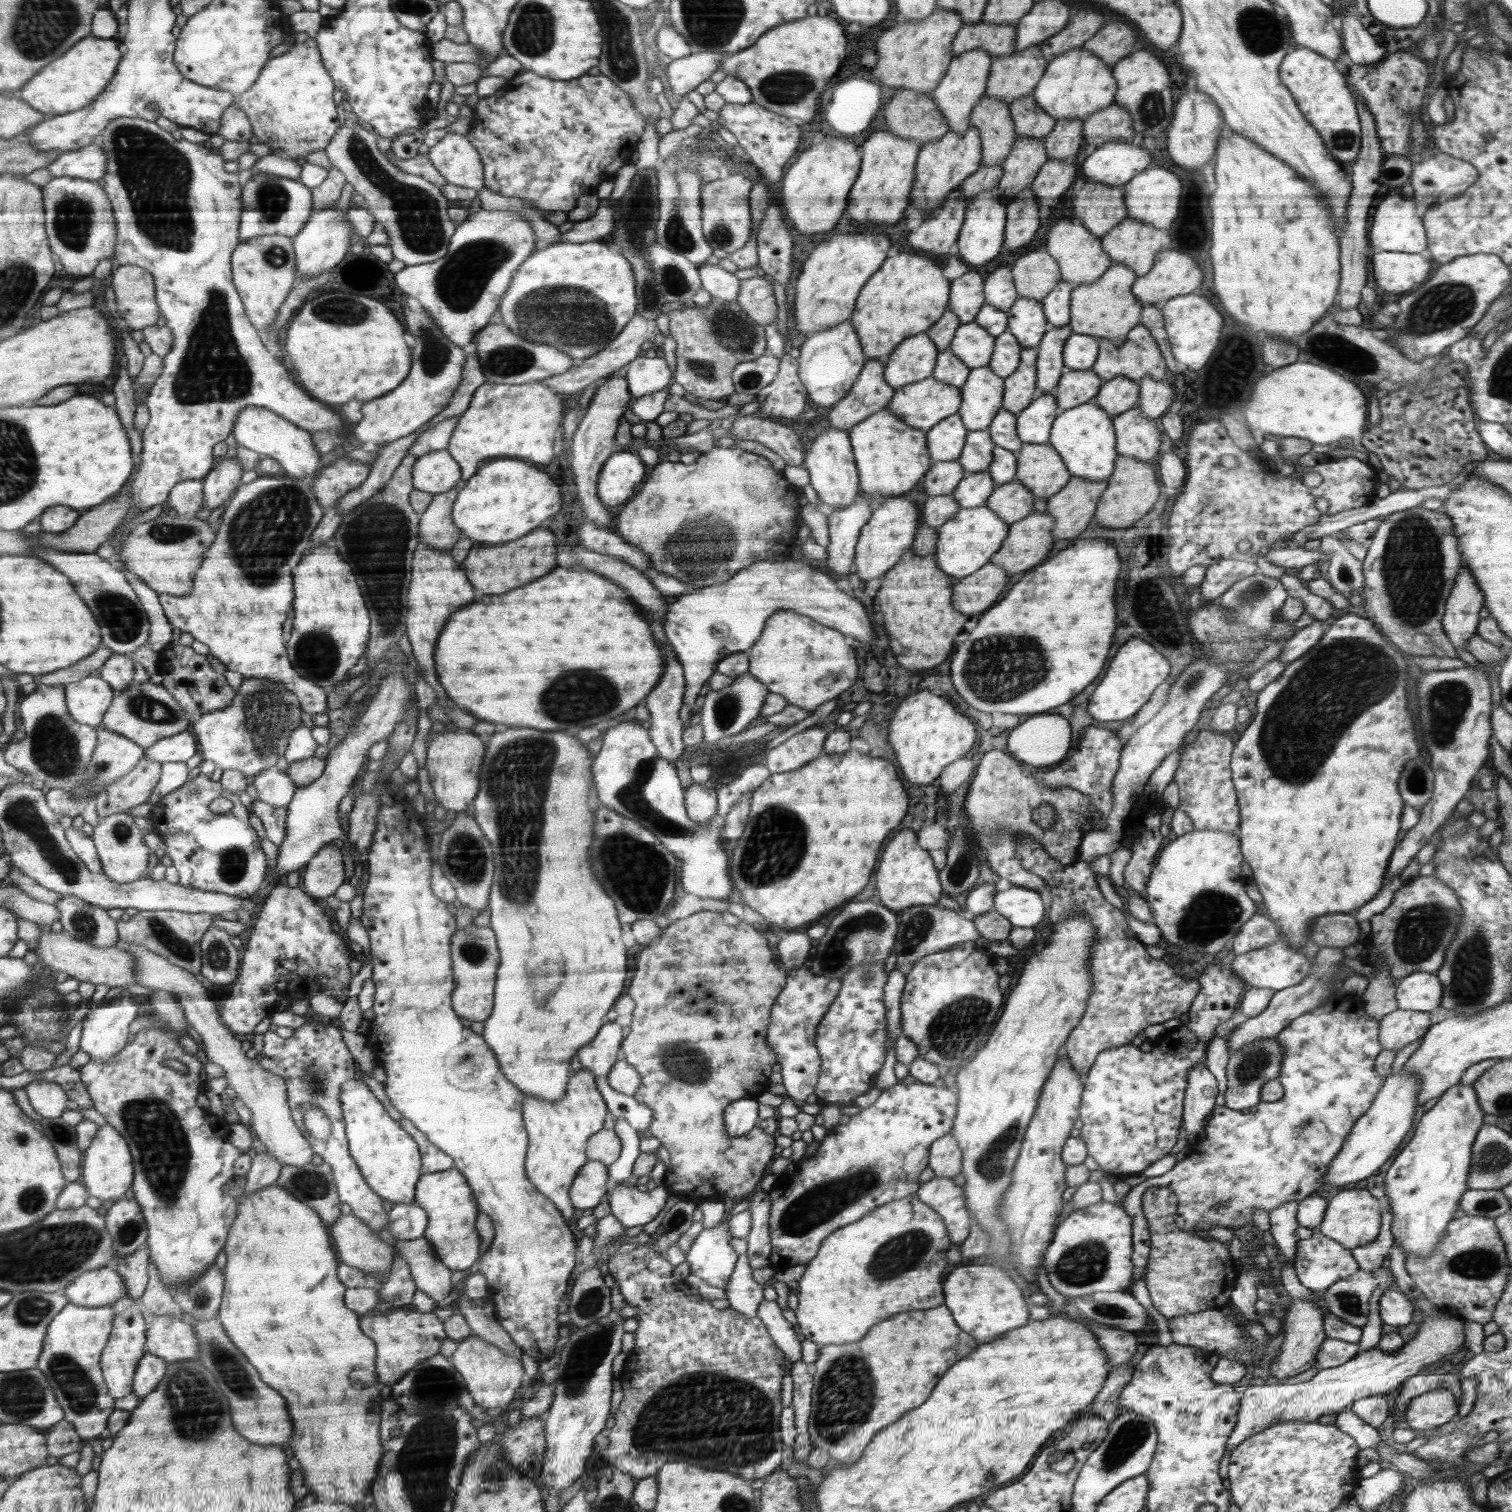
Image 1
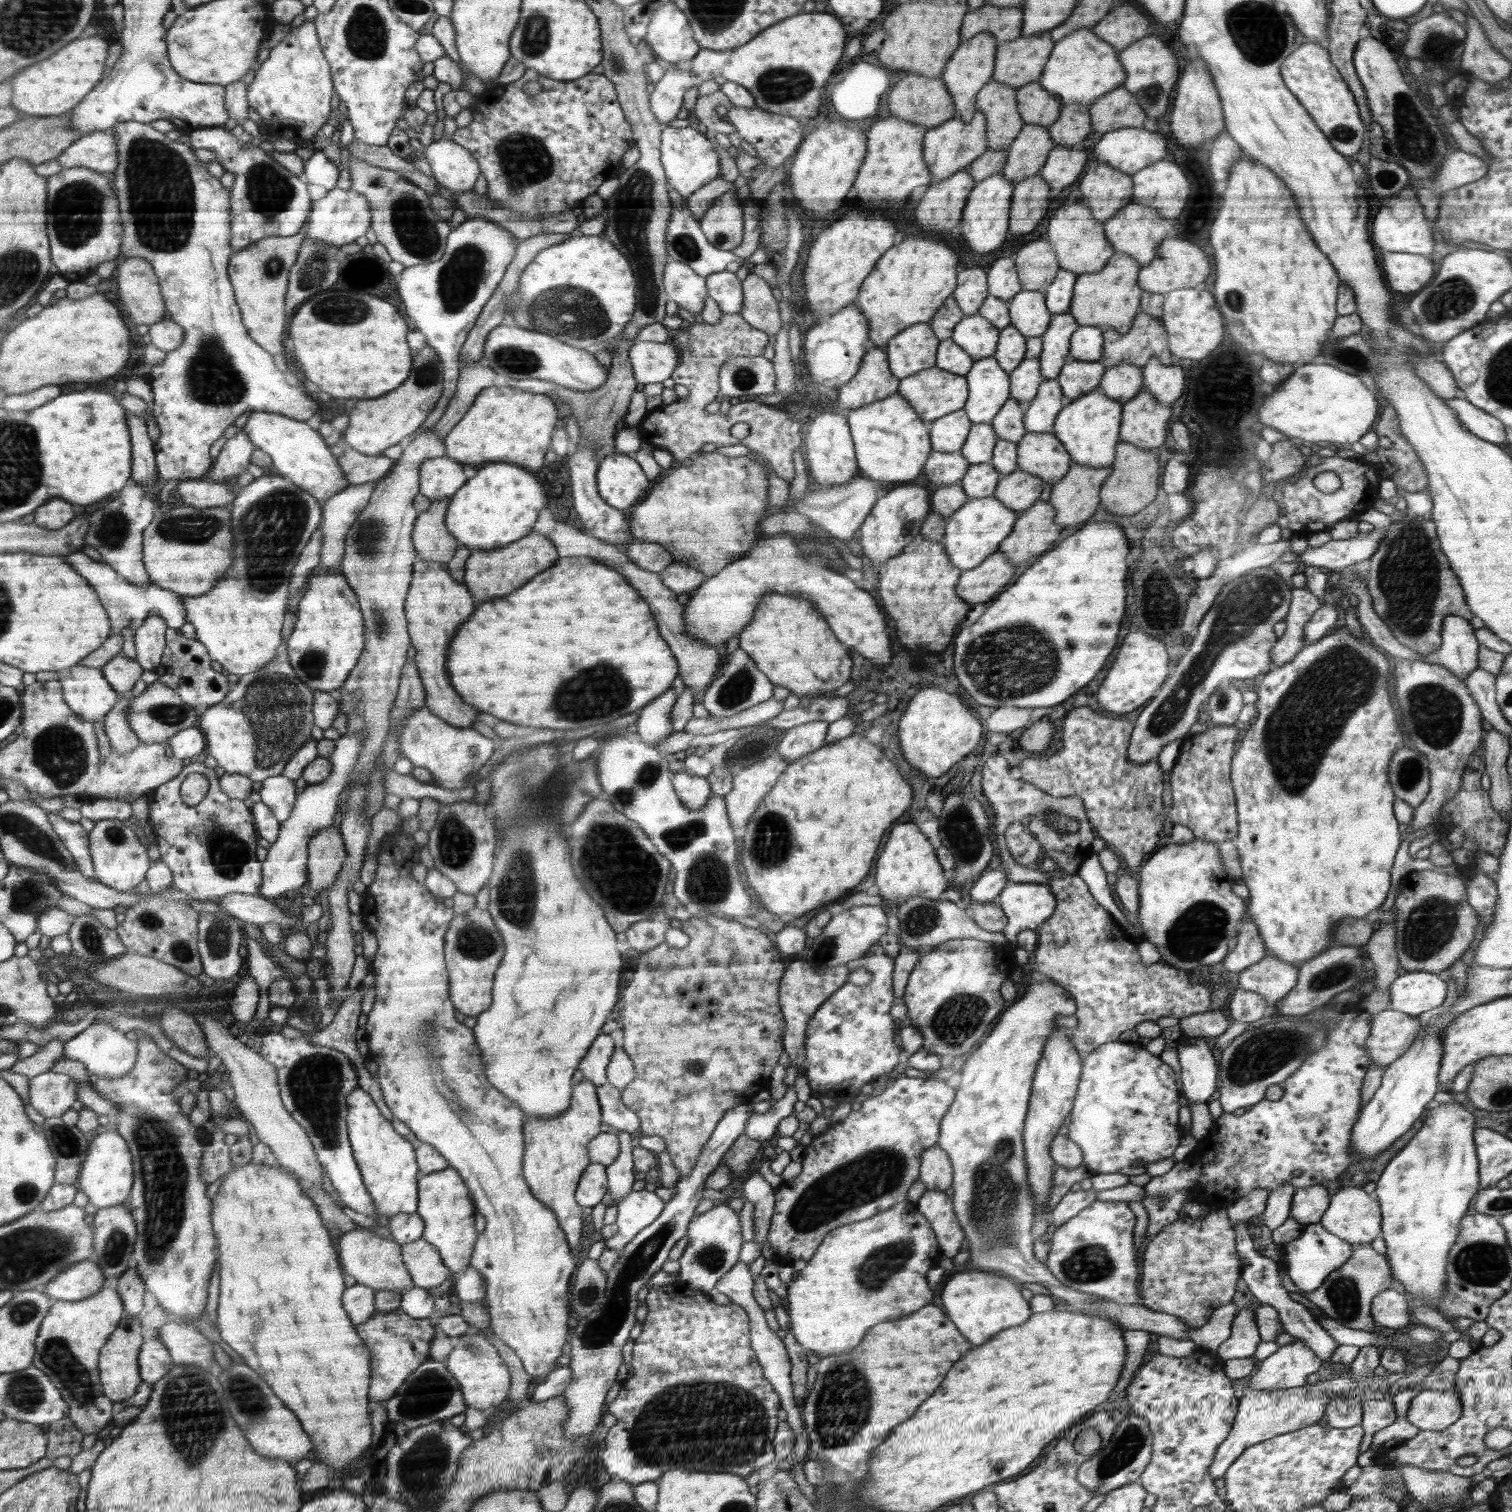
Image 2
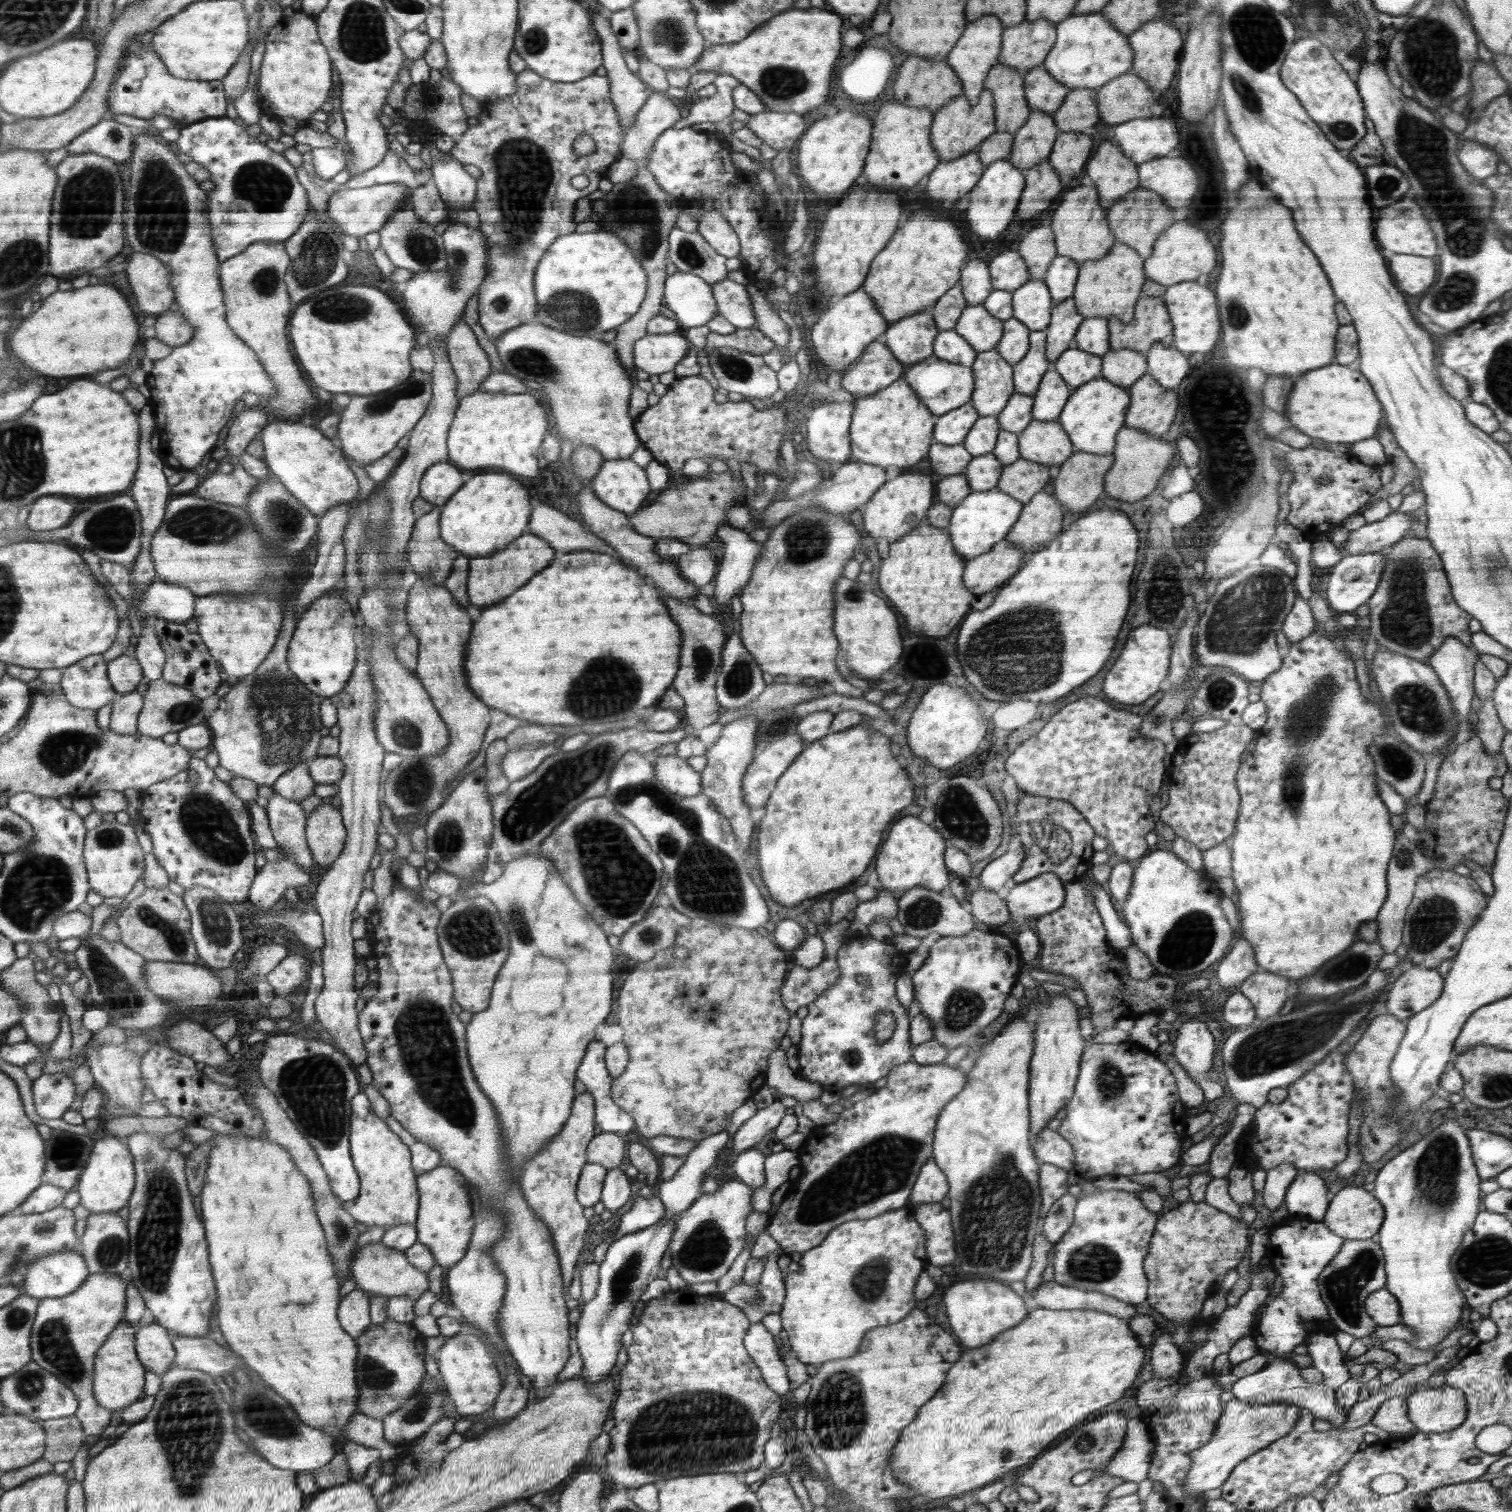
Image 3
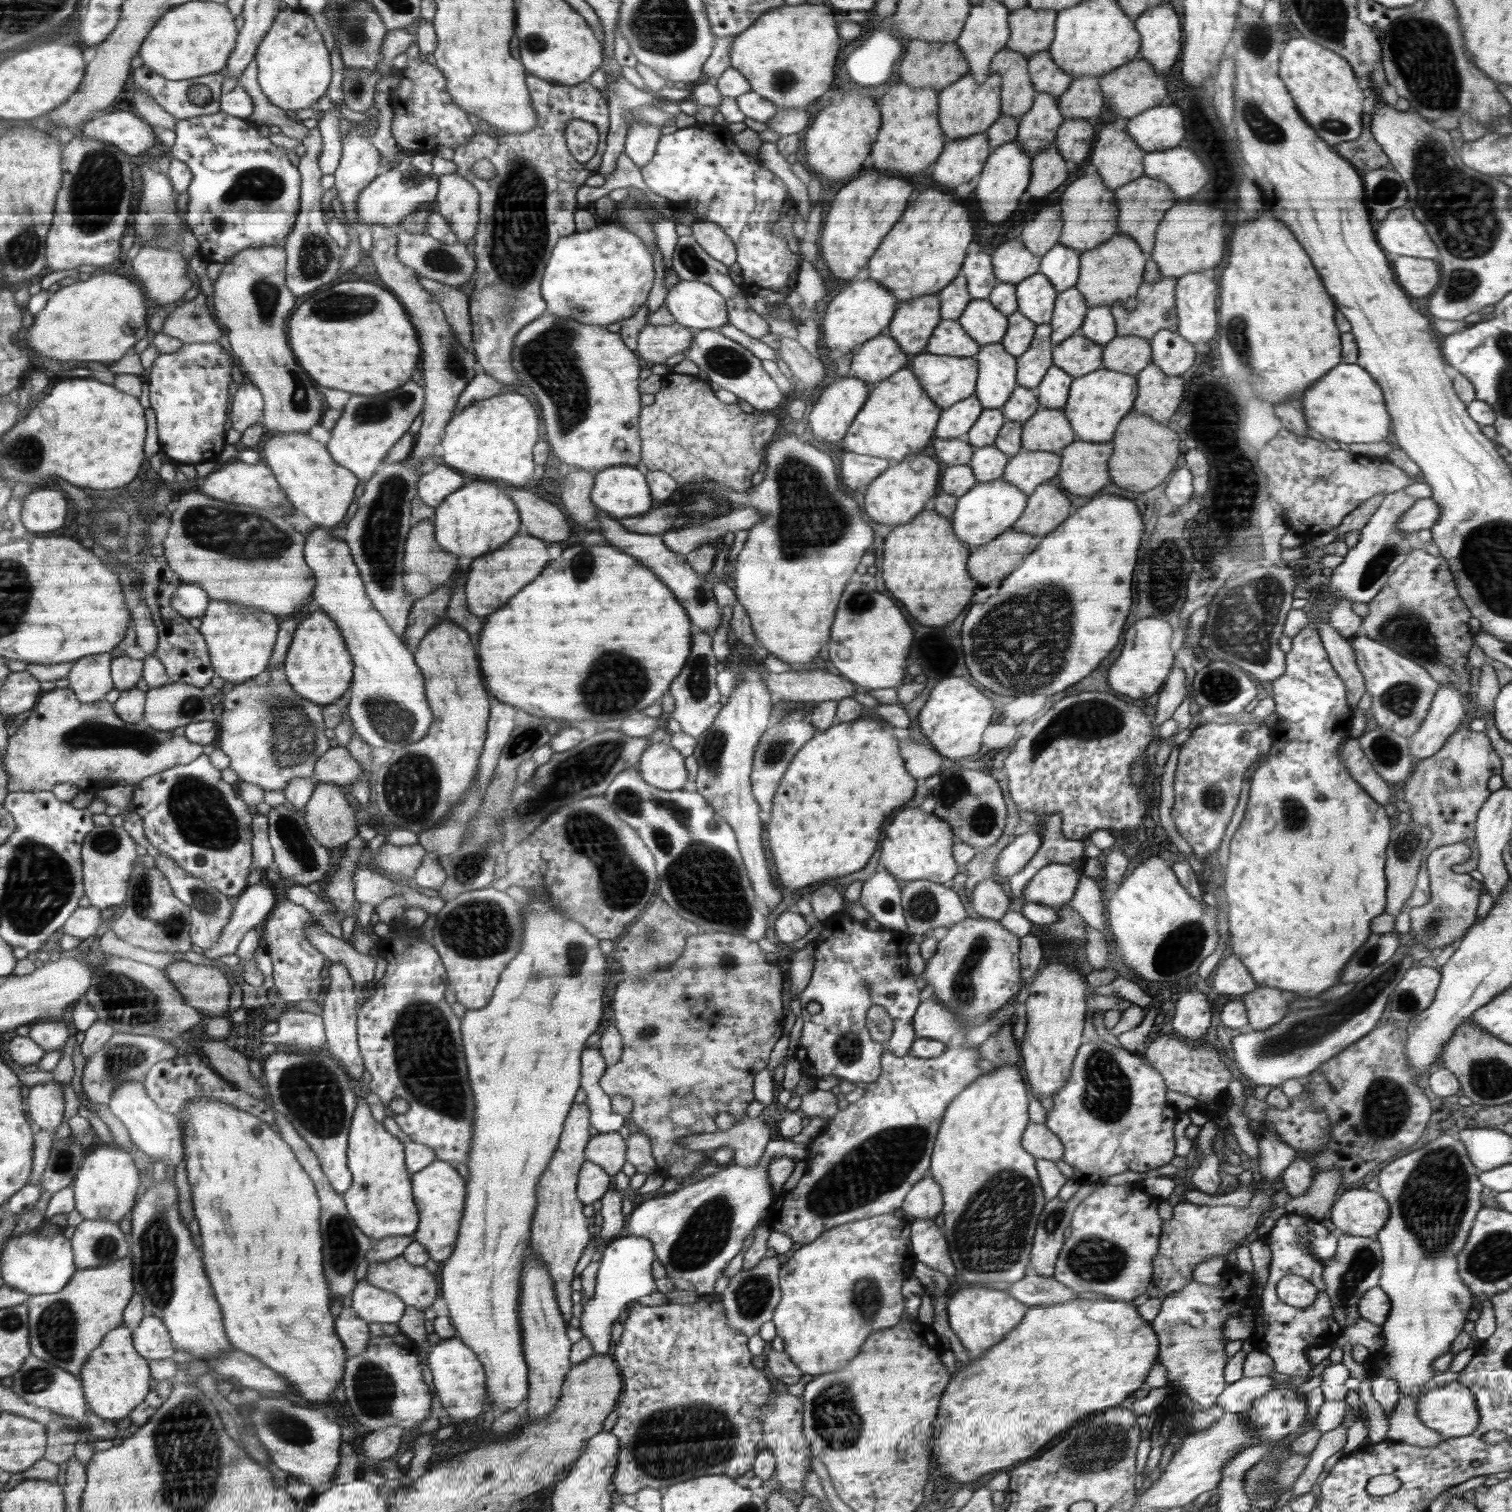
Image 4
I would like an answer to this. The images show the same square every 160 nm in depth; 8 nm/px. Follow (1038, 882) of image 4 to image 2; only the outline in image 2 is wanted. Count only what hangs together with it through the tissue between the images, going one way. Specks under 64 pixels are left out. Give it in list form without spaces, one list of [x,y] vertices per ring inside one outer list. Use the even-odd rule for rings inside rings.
[[[1008,882],[995,902],[1009,916],[1009,924],[1002,932],[1015,948],[1018,933],[1036,930],[1057,910],[1052,888],[1042,883]]]

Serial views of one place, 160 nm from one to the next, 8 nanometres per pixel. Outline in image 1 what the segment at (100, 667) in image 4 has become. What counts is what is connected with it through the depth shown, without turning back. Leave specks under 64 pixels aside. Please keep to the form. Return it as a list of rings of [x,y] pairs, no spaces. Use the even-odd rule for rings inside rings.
[[[99,672],[67,685],[67,700],[73,717],[82,724],[99,727],[117,698],[117,689]]]

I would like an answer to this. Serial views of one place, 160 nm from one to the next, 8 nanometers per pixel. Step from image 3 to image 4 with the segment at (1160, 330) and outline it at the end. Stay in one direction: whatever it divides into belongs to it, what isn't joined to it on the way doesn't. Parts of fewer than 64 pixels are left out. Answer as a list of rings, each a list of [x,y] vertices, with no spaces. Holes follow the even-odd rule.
[[[1162,276],[1156,283],[1143,283],[1137,295],[1138,303],[1132,311],[1126,311],[1122,305],[1116,303],[1111,306],[1112,315],[1116,320],[1116,336],[1139,336],[1150,340],[1159,330],[1165,328],[1172,332],[1177,332],[1178,316],[1175,306],[1175,290],[1178,279],[1171,276]]]

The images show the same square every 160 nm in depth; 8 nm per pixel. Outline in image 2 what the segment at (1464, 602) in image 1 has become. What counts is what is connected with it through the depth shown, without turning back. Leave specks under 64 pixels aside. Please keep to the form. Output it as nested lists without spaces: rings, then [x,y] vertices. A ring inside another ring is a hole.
[[[1458,615],[1445,616],[1441,638],[1441,647],[1432,654],[1422,654],[1420,659],[1443,666],[1464,681],[1469,672],[1479,667],[1478,653],[1481,644],[1471,621]]]

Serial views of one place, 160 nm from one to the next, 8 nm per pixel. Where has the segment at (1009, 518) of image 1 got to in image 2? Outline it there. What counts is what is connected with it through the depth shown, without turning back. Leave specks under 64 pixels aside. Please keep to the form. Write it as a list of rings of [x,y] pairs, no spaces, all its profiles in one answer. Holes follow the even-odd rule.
[[[1017,469],[1006,476],[1002,476],[997,484],[993,497],[1002,504],[1020,513],[1032,507],[1040,498],[1044,484],[1040,476]]]

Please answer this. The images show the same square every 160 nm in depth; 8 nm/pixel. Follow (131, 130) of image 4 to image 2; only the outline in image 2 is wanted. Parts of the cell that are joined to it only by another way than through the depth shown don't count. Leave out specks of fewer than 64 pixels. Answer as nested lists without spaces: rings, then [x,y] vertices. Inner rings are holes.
[[[115,129],[99,130],[82,137],[58,160],[63,168],[86,166],[113,175],[121,163]]]

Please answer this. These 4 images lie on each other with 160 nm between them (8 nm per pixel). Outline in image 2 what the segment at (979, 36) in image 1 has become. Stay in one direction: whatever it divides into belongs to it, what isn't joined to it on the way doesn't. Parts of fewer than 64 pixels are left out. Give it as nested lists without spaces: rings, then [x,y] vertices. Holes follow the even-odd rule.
[[[987,4],[965,15],[965,23],[962,24],[960,32],[961,42],[970,40],[981,32],[989,32],[994,36],[999,47],[1003,42],[1020,37],[1022,25],[1021,7],[1002,8]]]

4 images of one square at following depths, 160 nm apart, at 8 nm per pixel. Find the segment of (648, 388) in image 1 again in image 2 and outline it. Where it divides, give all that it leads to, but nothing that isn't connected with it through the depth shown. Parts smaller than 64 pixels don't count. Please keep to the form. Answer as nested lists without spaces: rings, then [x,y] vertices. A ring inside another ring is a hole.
[[[671,338],[667,342],[637,342],[629,351],[634,378],[640,384],[664,382],[681,360],[681,348]]]

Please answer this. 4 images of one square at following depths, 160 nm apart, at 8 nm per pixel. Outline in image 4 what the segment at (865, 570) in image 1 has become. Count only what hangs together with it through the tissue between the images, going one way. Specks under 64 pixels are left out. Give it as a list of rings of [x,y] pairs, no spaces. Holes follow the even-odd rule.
[[[921,453],[910,454],[898,465],[889,467],[882,475],[875,478],[865,490],[863,511],[870,516],[870,520],[879,526],[895,525],[910,522],[918,512],[922,512],[924,502],[930,500],[936,494],[940,476],[940,464],[934,462],[931,457]]]

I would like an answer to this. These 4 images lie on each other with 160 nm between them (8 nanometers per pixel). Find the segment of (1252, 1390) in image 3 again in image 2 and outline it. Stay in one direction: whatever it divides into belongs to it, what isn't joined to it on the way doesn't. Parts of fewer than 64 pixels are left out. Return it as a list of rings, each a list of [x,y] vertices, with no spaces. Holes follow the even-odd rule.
[[[1294,1339],[1292,1343],[1279,1347],[1276,1352],[1262,1360],[1248,1389],[1273,1391],[1306,1386],[1307,1377],[1322,1364],[1321,1358],[1306,1343]],[[1351,1395],[1334,1399],[1325,1410],[1328,1425],[1334,1428],[1350,1428],[1361,1424],[1363,1417],[1361,1395]]]

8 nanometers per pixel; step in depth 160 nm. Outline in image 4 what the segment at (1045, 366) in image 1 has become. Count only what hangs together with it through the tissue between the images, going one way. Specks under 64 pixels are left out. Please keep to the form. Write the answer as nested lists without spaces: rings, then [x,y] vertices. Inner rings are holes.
[[[1076,286],[1064,290],[1057,296],[1051,327],[1052,347],[1058,347],[1070,336],[1076,334],[1089,313],[1089,304]]]

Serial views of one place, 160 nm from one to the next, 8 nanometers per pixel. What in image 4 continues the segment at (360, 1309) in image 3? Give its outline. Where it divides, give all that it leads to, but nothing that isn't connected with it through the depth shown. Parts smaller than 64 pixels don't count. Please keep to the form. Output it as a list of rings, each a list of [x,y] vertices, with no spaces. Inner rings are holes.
[[[351,1307],[343,1309],[338,1314],[336,1327],[337,1335],[346,1348],[347,1358],[359,1355],[368,1348],[372,1335],[369,1331],[369,1324],[360,1320]]]

